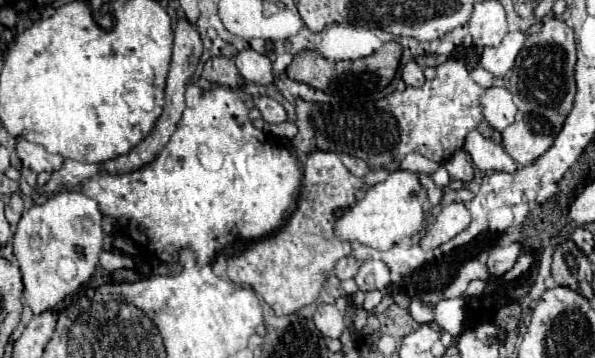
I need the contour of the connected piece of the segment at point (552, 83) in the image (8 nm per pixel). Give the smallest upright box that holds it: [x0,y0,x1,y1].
[501,17,577,167]

